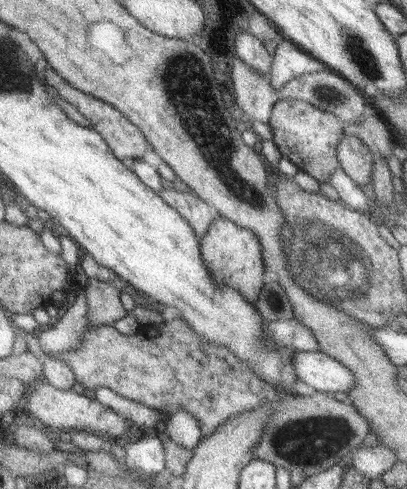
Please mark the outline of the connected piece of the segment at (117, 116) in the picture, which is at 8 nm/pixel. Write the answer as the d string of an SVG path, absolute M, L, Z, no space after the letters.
M49 66L45 68L44 75L45 82L48 85L53 86L58 96L76 106L76 108L78 108L78 112L90 120L90 124L93 124L90 127L98 132L98 134L102 135L102 138L104 138L106 143L108 143L108 146L112 149L112 153L114 153L118 159L142 159L142 156L144 156L146 152L153 151L152 145L150 145L150 143L148 143L148 139L146 139L146 135L144 135L144 133L142 133L135 124L132 124L122 114L122 112L116 110L114 106L110 106L110 104L104 102L104 100L94 98L94 96L90 96L86 94L86 92L82 92L78 90L78 88L74 88L74 86L70 86L62 76Z

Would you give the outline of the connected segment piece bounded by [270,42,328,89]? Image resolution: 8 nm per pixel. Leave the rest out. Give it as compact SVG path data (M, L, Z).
M282 42L272 54L270 85L278 89L286 81L322 69L328 69L326 64L306 54L293 42Z

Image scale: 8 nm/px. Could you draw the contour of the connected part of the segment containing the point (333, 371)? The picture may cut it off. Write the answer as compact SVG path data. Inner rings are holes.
M298 351L292 364L298 378L296 391L299 396L312 396L316 392L348 394L357 386L356 376L346 366L319 351Z

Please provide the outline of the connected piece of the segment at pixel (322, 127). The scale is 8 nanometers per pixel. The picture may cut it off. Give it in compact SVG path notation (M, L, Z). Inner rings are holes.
M280 100L274 104L270 120L266 123L282 156L290 159L299 170L313 176L320 184L328 182L334 169L341 167L337 159L337 146L346 135L344 124L336 115L324 112L304 100Z

